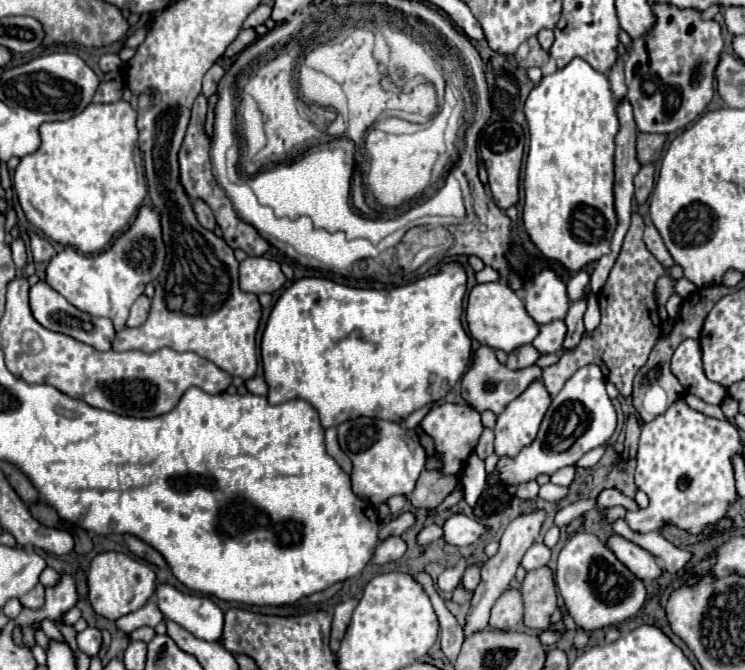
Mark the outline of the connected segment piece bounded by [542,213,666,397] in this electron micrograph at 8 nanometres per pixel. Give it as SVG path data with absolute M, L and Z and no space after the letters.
M632 213L630 229L624 237L622 251L602 287L598 293L598 305L602 313L602 321L594 331L586 331L580 345L564 353L558 363L548 365L542 369L542 381L550 395L556 395L566 379L584 365L596 363L604 369L604 377L608 383L612 383L620 395L628 397L632 393L632 379L638 373L638 369L646 363L654 343L662 335L662 321L658 315L658 303L656 303L656 281L666 273L666 269L654 259L654 255L646 249L642 241L644 233L644 219L640 213Z

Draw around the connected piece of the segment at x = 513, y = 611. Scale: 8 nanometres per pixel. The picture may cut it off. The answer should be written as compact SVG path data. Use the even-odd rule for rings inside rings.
M518 589L504 591L492 607L490 613L490 627L494 629L512 629L522 621L524 601Z

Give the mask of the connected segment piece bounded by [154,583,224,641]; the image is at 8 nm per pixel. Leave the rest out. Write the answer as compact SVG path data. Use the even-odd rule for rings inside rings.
M158 583L154 597L166 619L172 619L204 641L220 639L224 613L208 597L182 593L168 583Z

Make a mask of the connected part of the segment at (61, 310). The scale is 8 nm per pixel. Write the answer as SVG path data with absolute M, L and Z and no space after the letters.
M38 281L36 285L32 285L28 297L30 297L30 311L42 327L70 335L70 337L74 337L74 339L98 349L98 351L110 351L112 339L114 339L114 327L112 327L110 319L86 315L84 311L78 311L78 307L74 307L72 303L62 299L62 295L58 295L58 291L54 291L46 281Z

